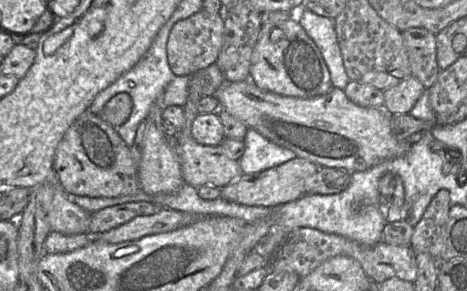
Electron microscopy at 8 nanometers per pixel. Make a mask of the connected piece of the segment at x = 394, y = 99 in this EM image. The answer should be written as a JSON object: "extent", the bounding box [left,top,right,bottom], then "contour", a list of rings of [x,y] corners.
{"extent":[383,76,427,116],"contour":[[[411,76],[383,91],[383,108],[390,116],[409,114],[425,90],[427,89],[422,83]]]}

